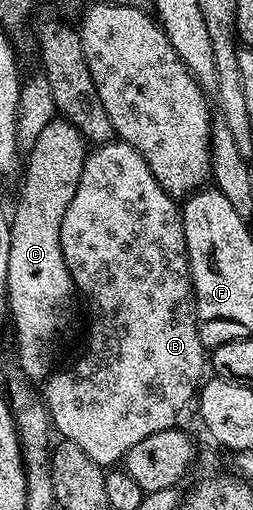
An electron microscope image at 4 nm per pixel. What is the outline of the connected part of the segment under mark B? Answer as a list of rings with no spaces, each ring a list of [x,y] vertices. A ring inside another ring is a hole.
[[[109,142],[93,147],[85,155],[82,166],[82,178],[78,182],[78,190],[70,201],[66,210],[66,218],[62,218],[62,230],[60,231],[62,242],[62,254],[66,258],[66,266],[70,270],[70,278],[76,286],[76,291],[88,303],[88,316],[92,319],[92,325],[88,328],[88,349],[73,362],[69,368],[53,371],[52,375],[42,384],[42,399],[48,408],[48,416],[52,420],[52,427],[63,439],[74,442],[95,464],[101,466],[116,466],[123,461],[127,452],[138,442],[148,438],[152,434],[166,431],[167,428],[177,427],[176,419],[180,411],[193,403],[206,372],[206,349],[200,341],[200,329],[196,318],[196,305],[192,298],[192,275],[188,269],[188,251],[184,241],[184,217],[177,201],[150,174],[150,166],[134,150],[134,146],[123,142]]]

